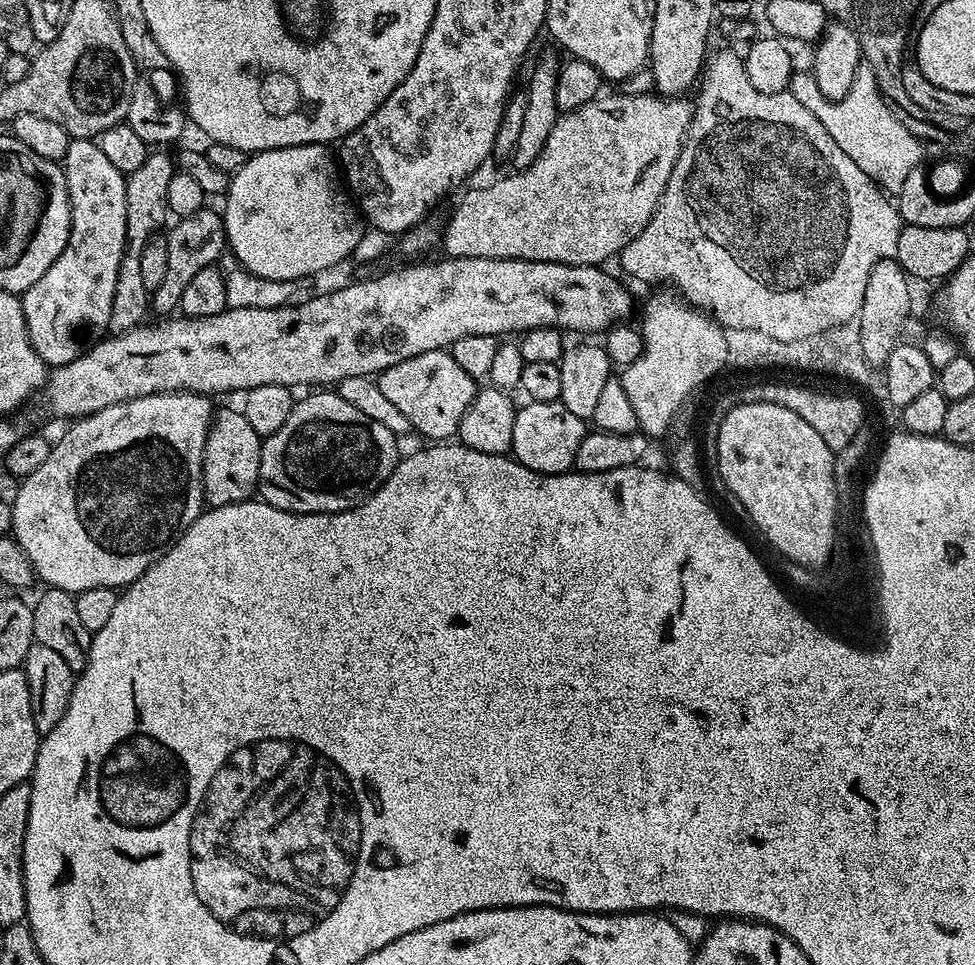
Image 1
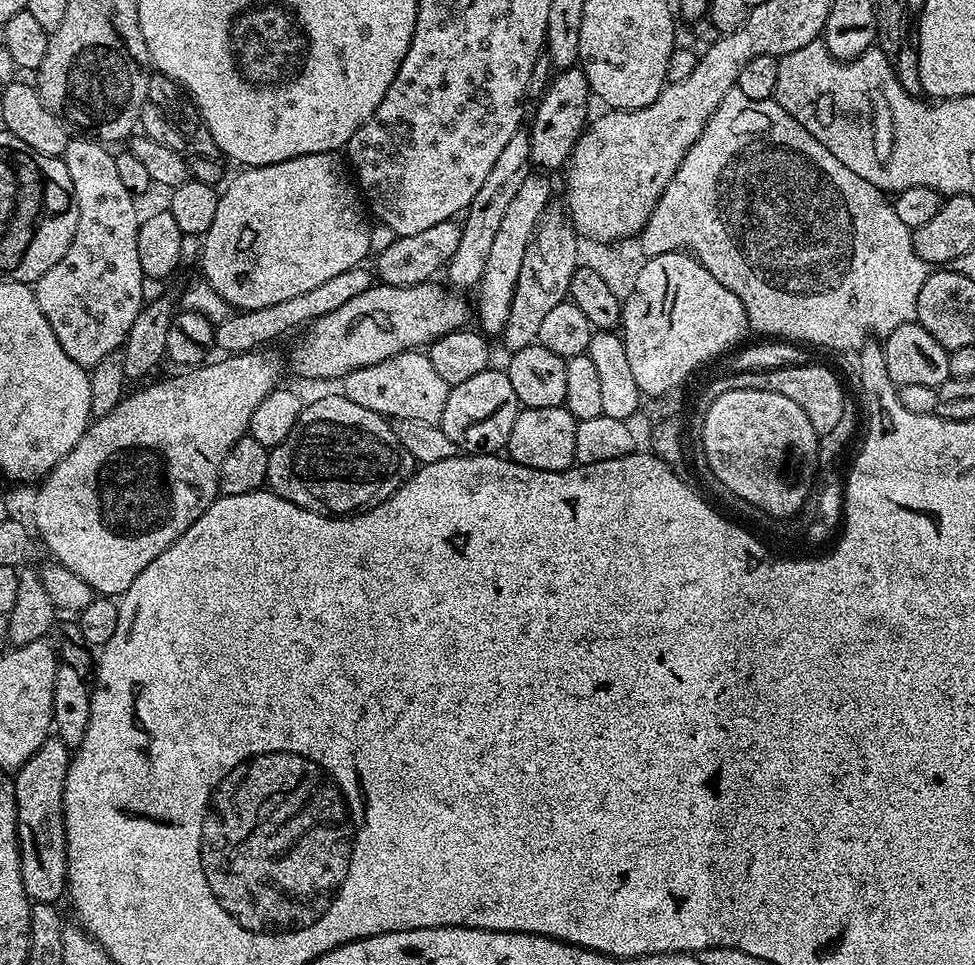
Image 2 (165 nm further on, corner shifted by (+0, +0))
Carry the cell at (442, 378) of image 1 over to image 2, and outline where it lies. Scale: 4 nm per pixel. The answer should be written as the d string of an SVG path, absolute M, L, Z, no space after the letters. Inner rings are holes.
M420 350L399 352L397 356L374 362L374 366L362 366L347 372L342 377L343 384L343 396L350 398L350 402L358 402L358 406L366 406L366 410L374 410L380 416L392 420L418 418L418 422L431 424L440 423L450 387L442 382L428 355Z

